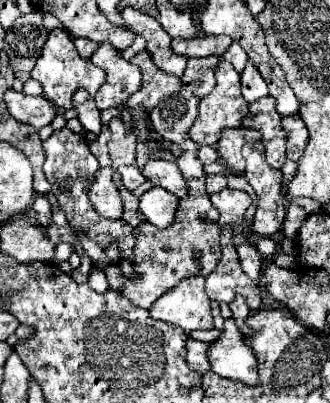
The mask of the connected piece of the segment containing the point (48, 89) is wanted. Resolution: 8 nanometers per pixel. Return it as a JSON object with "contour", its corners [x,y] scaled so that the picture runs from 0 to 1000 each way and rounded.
{"contour":[[[158,72],[152,87],[145,87],[145,102],[127,122],[127,136],[115,141],[109,151],[109,166],[97,171],[97,196],[121,201],[127,206],[127,221],[133,221],[133,241],[182,266],[182,270],[212,270],[218,266],[218,231],[242,216],[255,216],[273,236],[291,236],[291,226],[309,216],[315,196],[321,196],[321,181],[309,171],[297,171],[291,161],[279,161],[273,151],[255,151],[242,146],[206,77],[194,72]]]}

